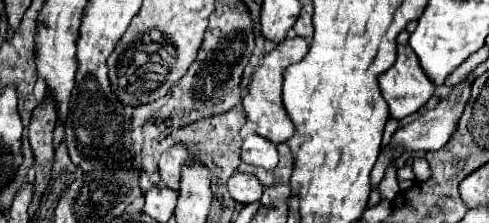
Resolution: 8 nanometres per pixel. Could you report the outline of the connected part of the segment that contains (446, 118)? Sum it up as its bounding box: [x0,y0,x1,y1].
[392,84,470,154]

